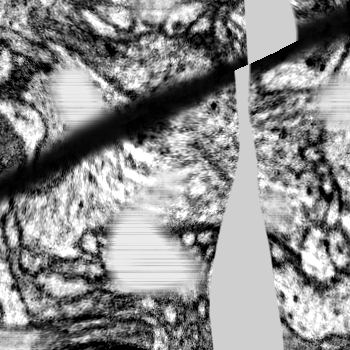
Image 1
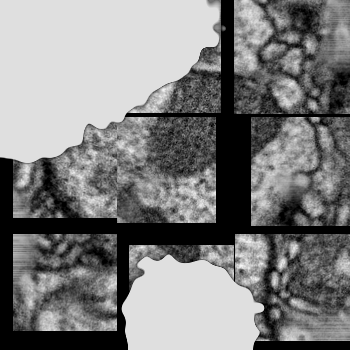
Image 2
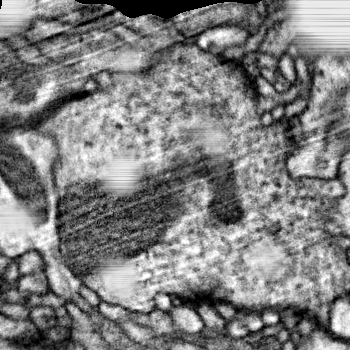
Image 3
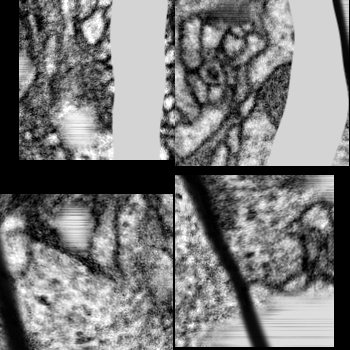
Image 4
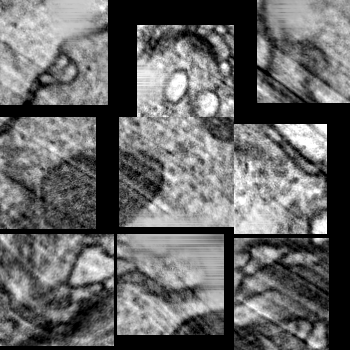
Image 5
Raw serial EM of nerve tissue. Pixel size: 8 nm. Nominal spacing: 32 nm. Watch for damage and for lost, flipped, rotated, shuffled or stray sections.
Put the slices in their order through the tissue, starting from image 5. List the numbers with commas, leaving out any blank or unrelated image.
5, 2, 3, 1, 4

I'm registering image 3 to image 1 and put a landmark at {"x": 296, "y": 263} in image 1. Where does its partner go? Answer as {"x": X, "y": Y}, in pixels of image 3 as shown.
{"x": 326, "y": 326}

